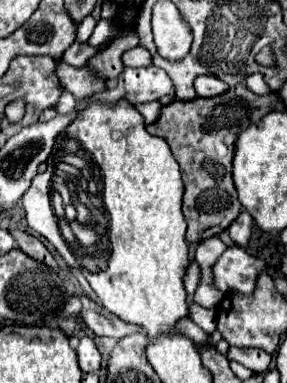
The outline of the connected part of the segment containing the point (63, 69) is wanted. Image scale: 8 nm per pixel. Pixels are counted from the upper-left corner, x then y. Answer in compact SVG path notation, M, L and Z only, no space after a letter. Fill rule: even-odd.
M64 59L56 61L56 77L60 79L60 83L74 95L74 99L84 99L84 97L92 97L94 93L100 93L106 89L104 79L92 79L92 75L88 75L88 71L78 69L68 65Z

